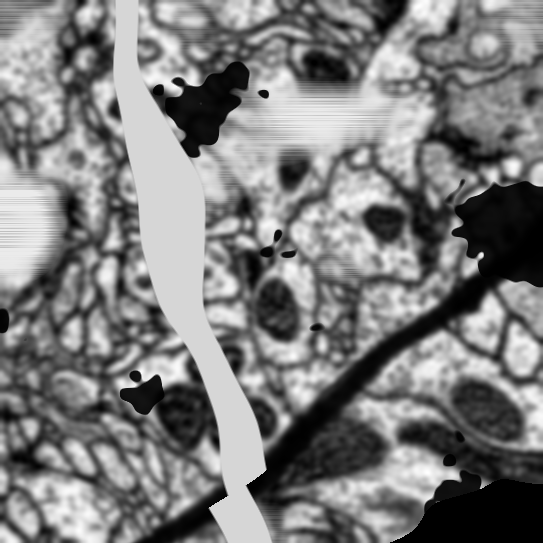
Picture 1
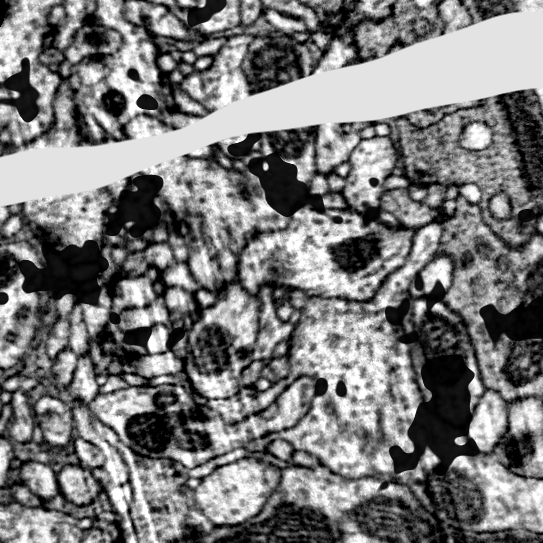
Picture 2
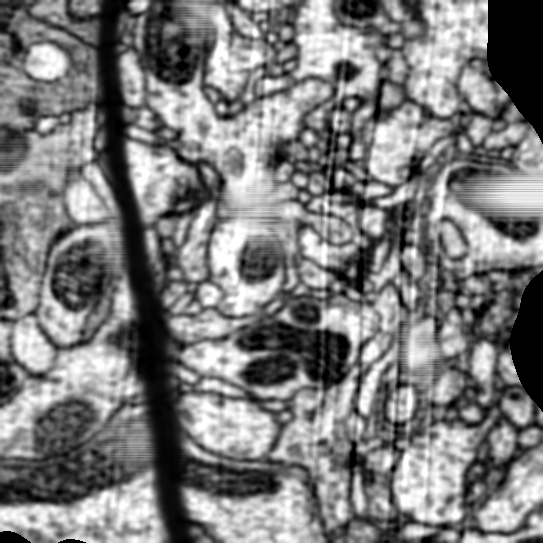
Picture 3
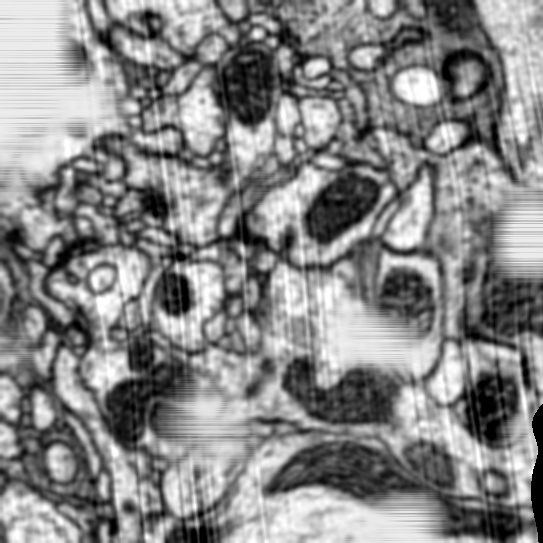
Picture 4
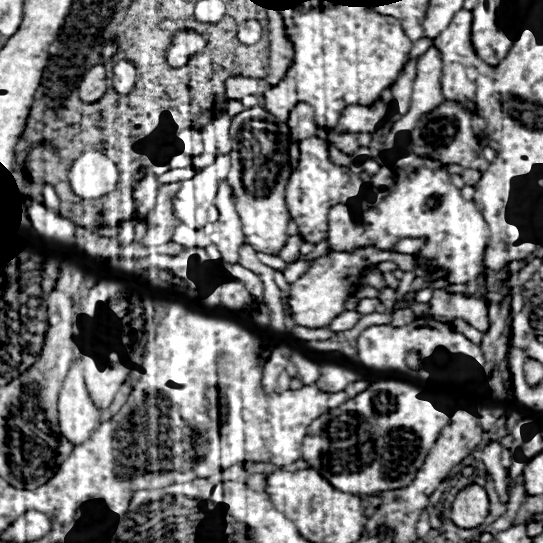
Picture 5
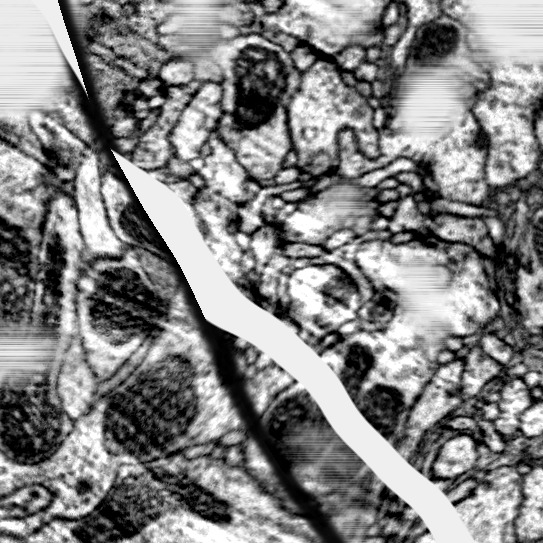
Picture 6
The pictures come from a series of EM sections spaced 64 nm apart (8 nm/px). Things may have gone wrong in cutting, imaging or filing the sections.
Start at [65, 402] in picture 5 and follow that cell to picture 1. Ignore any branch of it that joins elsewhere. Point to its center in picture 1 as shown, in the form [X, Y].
[522, 351]

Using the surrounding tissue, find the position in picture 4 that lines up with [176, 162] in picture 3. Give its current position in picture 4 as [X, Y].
[258, 200]

